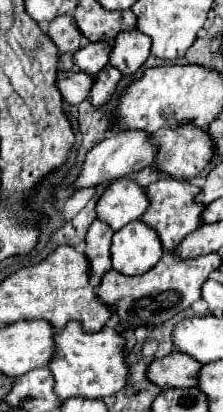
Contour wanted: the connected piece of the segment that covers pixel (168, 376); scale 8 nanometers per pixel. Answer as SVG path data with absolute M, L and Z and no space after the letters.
M171 352L165 358L153 360L147 368L147 380L159 384L159 388L189 388L197 384L197 374L201 364L197 360L183 356L181 352Z

